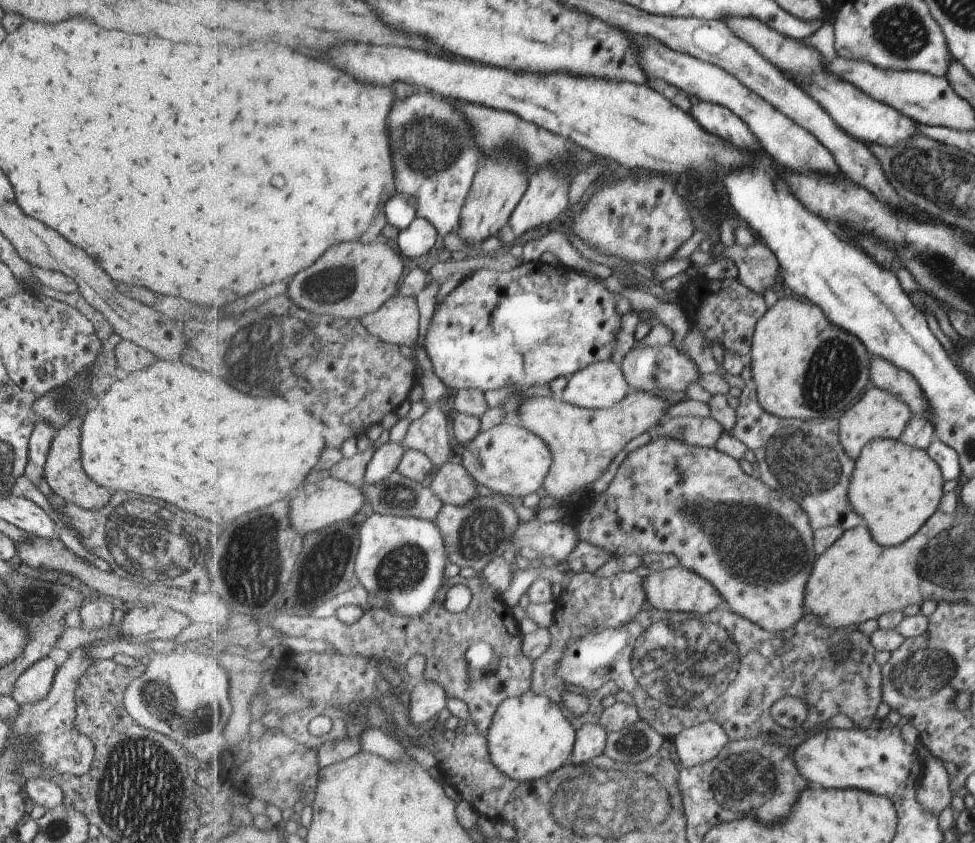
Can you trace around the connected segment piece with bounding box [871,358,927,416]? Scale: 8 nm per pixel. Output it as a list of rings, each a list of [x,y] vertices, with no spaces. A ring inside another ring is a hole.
[[[881,358],[871,360],[872,384],[879,390],[887,391],[902,399],[910,407],[913,416],[925,413],[927,401],[918,382],[904,370]]]

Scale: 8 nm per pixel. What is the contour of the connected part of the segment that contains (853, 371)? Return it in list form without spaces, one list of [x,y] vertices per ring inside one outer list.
[[[796,296],[776,302],[759,320],[748,358],[752,385],[756,387],[761,406],[769,414],[784,419],[817,421],[839,417],[869,384],[869,352],[865,344],[853,334],[833,326],[819,306],[799,302]]]

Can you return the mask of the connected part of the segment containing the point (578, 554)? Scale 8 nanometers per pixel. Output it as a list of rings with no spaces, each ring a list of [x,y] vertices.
[[[579,541],[576,547],[570,552],[566,566],[578,573],[594,573],[602,567],[615,554],[607,549],[600,549],[587,541]]]

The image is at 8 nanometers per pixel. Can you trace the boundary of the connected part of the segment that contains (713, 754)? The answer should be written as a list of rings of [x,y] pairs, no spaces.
[[[713,720],[687,727],[673,739],[683,768],[705,765],[717,758],[730,741],[730,735],[723,726]]]

